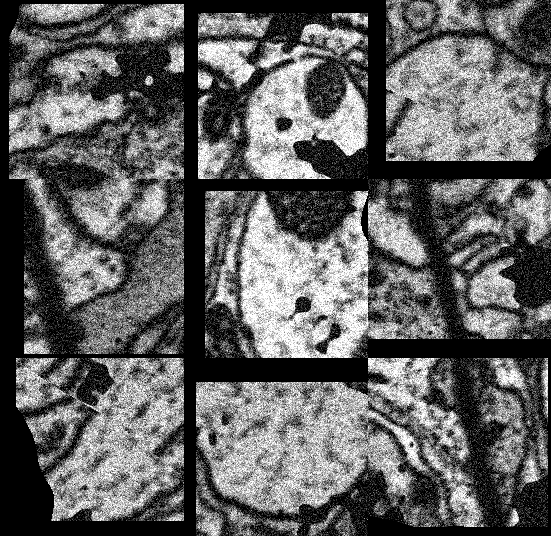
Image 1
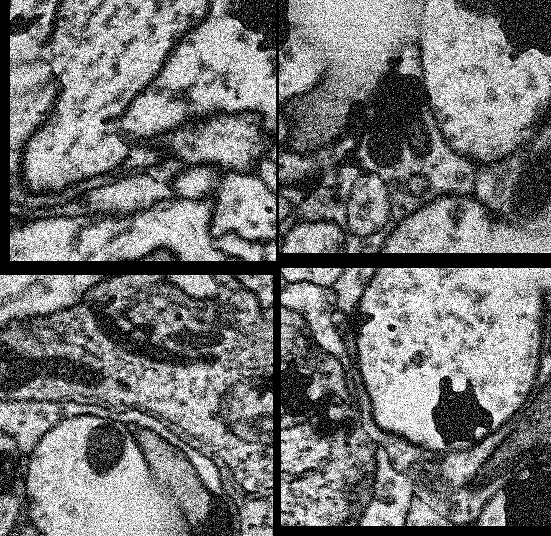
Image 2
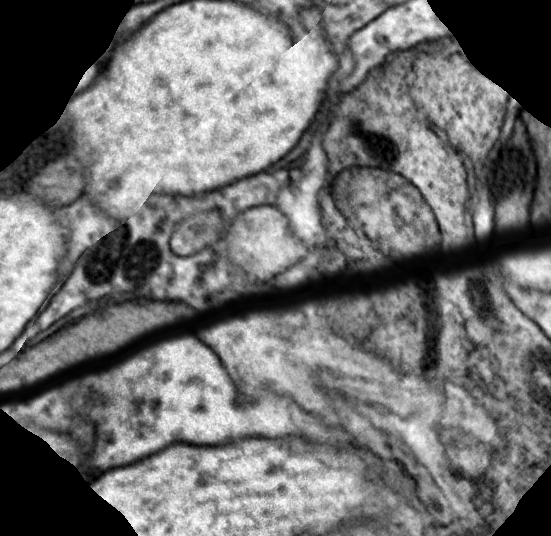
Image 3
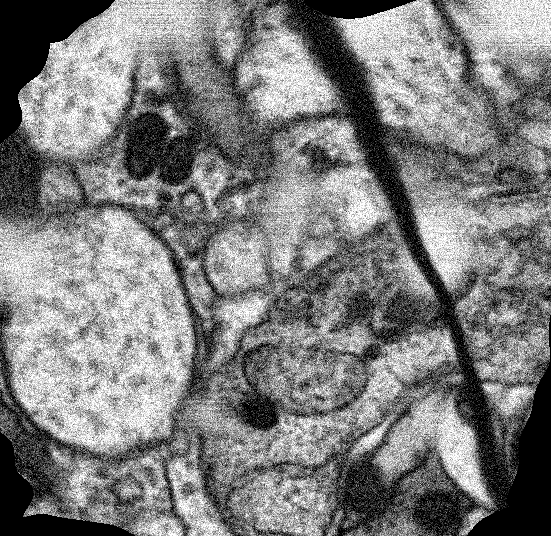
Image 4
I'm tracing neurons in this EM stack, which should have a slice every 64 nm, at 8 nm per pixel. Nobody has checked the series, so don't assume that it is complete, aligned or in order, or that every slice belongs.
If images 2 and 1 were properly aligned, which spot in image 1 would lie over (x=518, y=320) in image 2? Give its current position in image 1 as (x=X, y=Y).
(x=520, y=142)

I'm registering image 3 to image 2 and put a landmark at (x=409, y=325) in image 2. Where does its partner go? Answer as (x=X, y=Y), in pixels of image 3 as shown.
(x=249, y=111)

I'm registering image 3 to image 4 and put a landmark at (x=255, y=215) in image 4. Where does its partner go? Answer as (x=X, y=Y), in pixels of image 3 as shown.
(x=237, y=288)

